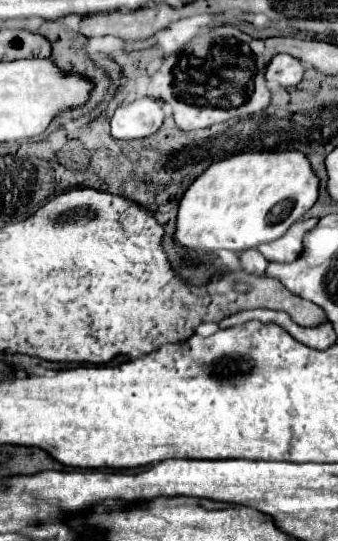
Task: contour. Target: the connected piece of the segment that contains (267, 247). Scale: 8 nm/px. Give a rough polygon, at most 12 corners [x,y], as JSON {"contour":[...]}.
{"contour":[[319,219],[293,223],[289,231],[257,247],[269,261],[291,263],[303,253],[303,237]]}

